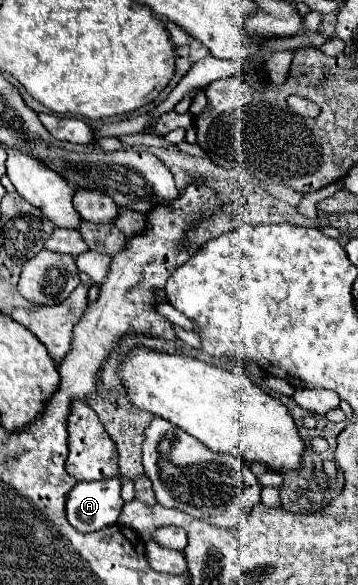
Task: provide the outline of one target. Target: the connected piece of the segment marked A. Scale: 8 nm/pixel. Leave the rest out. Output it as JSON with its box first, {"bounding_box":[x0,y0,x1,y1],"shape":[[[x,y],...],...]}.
{"bounding_box":[66,478,122,532],"shape":[[[118,478],[78,482],[66,496],[66,518],[78,532],[94,532],[116,524],[122,504]]]}

